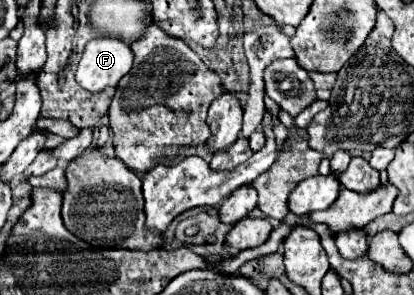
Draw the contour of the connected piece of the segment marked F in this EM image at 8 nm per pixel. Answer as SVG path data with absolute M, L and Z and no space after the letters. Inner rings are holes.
M93 39L87 43L85 53L77 67L77 83L99 93L107 87L115 87L133 65L133 53L129 45L117 39Z

